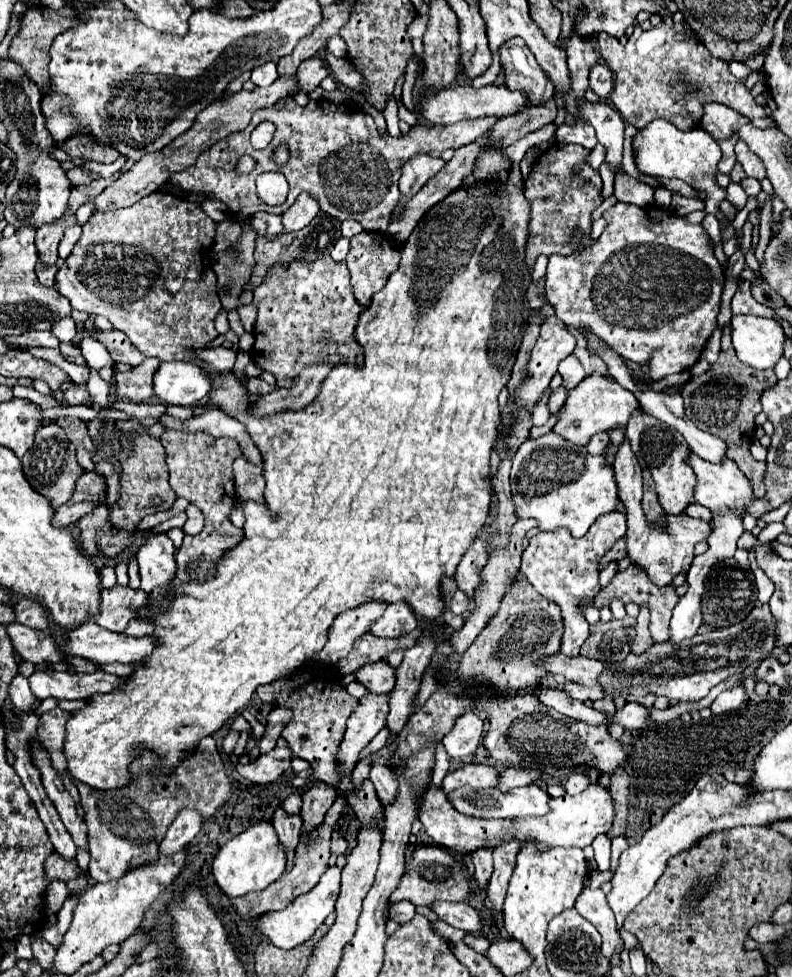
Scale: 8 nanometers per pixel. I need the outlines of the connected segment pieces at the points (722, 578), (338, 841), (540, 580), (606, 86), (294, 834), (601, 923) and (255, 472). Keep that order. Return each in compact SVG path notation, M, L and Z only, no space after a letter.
M734 558L720 560L720 564L712 568L712 576L708 576L708 588L702 600L702 608L704 608L702 624L714 628L726 628L730 624L736 624L748 616L756 600L758 600L758 588L754 582L754 574L750 570L744 570Z
M333 831L331 837L331 858L329 861L330 866L334 866L336 861L334 861L336 857L346 854L346 848L348 848L348 844L346 844L346 840L340 836L339 831Z
M612 512L608 516L600 516L590 530L582 538L574 538L568 530L552 530L538 532L530 538L528 548L522 554L520 572L528 578L528 582L536 588L538 594L556 602L562 610L564 636L560 652L566 656L578 656L580 646L588 638L588 622L580 612L578 604L584 596L596 596L600 592L598 584L598 564L600 558L624 536L626 532L626 516L622 512Z
M598 62L590 72L590 90L596 96L608 96L612 90L612 74L606 64Z
M276 808L274 818L272 818L274 830L278 834L278 840L284 848L284 852L288 852L288 860L286 860L286 870L292 868L292 860L296 860L296 844L300 842L300 816L298 814L286 814L280 808Z
M584 888L584 892L580 892L580 896L576 898L576 912L580 912L580 916L584 916L588 922L596 926L596 930L602 936L602 952L610 960L616 946L622 944L622 938L616 930L616 922L612 910L608 908L606 894L600 888L598 890Z
M240 456L234 460L234 482L236 482L236 492L238 498L244 500L254 500L264 504L264 476L262 476L262 466L254 466L252 462L246 460L246 456Z

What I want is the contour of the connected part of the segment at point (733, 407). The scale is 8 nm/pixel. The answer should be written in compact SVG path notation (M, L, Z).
M730 328L722 332L722 350L720 358L712 368L700 376L694 376L686 382L682 388L682 398L686 406L686 416L690 420L696 420L696 426L700 430L706 430L710 434L716 434L728 444L728 458L738 464L738 468L748 476L754 496L762 498L764 496L764 472L766 472L766 462L756 462L750 454L750 440L754 434L754 416L760 412L760 396L764 388L770 384L766 382L766 372L754 370L746 364L742 364L732 348L730 340Z

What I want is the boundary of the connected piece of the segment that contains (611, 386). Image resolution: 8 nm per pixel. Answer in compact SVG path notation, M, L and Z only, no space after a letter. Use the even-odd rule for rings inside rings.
M600 374L586 376L566 398L564 406L560 408L560 420L554 426L554 432L560 434L564 440L576 444L576 446L586 446L592 434L596 432L606 432L616 426L626 426L628 418L632 412L638 408L638 402L632 392L624 390L618 386L614 378L606 378Z

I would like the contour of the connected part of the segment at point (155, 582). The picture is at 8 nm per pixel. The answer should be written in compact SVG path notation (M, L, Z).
M166 534L148 536L136 558L144 592L152 592L156 586L166 586L176 576L174 546Z

